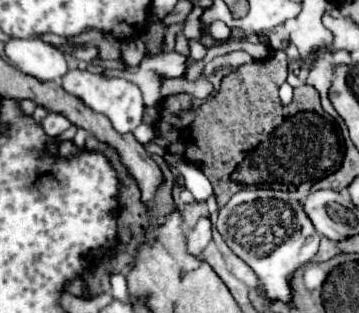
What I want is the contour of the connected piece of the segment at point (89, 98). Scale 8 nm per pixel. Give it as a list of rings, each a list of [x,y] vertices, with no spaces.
[[[70,70],[64,78],[62,78],[62,86],[68,94],[80,98],[90,110],[94,112],[104,112],[104,116],[108,116],[108,120],[112,122],[114,130],[120,134],[132,132],[136,126],[142,124],[142,116],[144,116],[144,102],[142,102],[142,94],[138,90],[138,86],[134,86],[128,80],[122,78],[104,78],[100,74],[92,74],[88,70]]]

